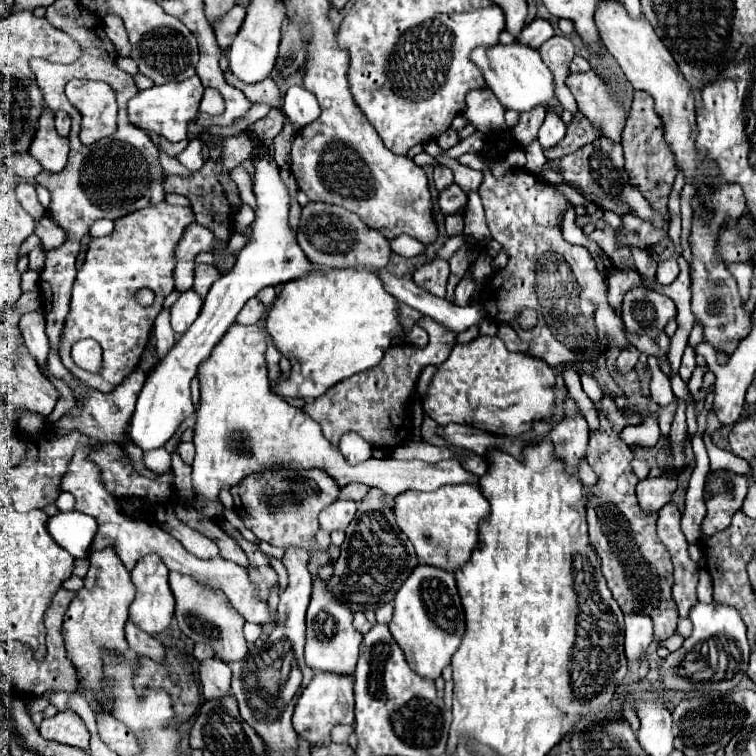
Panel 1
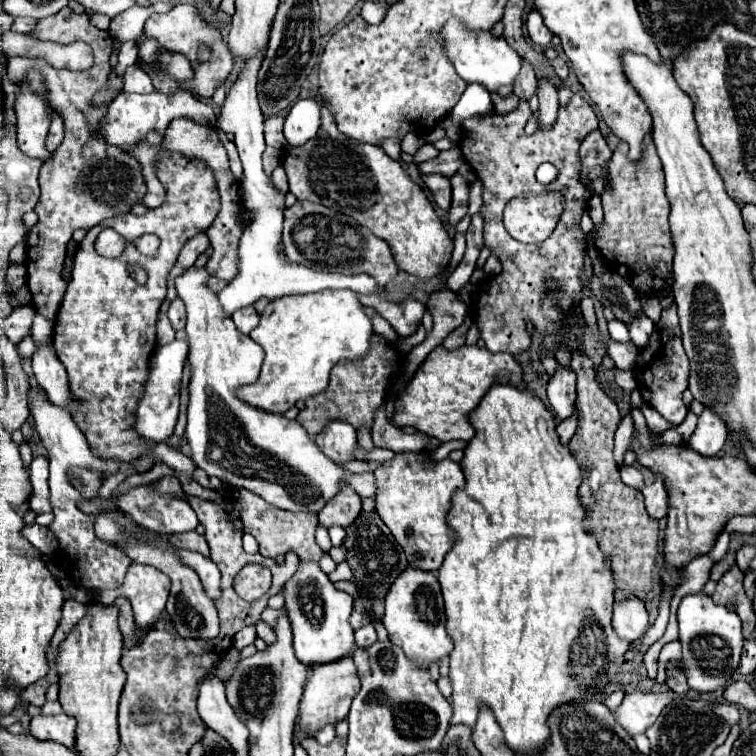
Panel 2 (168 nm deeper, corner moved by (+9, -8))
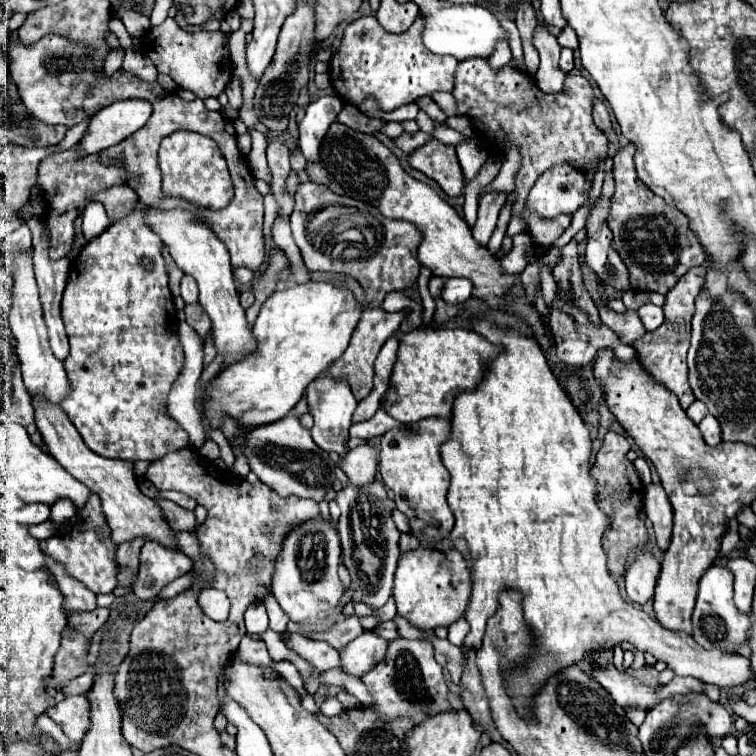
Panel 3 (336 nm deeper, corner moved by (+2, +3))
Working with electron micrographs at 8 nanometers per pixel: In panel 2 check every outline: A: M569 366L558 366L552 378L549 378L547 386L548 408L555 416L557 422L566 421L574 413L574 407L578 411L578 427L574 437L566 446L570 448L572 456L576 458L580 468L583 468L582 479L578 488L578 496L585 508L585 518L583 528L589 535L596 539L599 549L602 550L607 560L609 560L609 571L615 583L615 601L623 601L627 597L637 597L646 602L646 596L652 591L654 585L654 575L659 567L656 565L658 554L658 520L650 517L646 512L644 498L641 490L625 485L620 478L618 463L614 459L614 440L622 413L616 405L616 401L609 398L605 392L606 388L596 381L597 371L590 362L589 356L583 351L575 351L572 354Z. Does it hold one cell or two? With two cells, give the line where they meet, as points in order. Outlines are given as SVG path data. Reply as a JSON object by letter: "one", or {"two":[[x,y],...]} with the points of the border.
{"A":{"two":[[569,366],[576,375],[575,405]]}}

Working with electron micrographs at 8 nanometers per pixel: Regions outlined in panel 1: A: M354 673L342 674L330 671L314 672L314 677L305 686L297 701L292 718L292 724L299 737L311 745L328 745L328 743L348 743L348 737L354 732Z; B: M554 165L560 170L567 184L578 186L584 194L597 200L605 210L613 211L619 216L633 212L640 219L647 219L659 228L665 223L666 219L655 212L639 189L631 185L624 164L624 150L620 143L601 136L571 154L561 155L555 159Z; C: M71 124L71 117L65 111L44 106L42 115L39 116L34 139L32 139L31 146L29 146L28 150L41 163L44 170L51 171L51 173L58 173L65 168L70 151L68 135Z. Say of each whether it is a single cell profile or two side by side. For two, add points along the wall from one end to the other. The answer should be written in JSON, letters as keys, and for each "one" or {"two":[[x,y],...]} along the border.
{"A":{"two":[[353,726],[351,724],[338,724],[330,732],[331,741]]},"B":"one","C":{"two":[[55,110],[53,112],[55,129],[61,136],[67,137]]}}

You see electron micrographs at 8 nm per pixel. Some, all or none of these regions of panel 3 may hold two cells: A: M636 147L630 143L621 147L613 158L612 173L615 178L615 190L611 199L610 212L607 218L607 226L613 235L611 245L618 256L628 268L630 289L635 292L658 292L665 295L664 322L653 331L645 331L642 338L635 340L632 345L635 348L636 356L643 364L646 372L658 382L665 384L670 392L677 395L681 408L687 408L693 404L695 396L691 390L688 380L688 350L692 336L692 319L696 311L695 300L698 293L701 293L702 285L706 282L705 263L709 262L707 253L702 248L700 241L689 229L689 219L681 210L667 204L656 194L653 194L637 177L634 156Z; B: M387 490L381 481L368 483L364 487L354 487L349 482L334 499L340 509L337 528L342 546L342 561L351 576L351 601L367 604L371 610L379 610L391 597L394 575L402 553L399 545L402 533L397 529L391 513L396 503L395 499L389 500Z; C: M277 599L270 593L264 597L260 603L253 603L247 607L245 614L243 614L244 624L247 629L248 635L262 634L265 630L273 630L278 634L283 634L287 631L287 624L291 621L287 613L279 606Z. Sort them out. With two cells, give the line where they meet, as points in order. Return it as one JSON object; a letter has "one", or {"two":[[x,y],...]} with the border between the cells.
{"A":{"two":[[704,265],[691,267],[666,295]]},"B":"one","C":{"two":[[262,600],[266,614],[269,628]]}}

